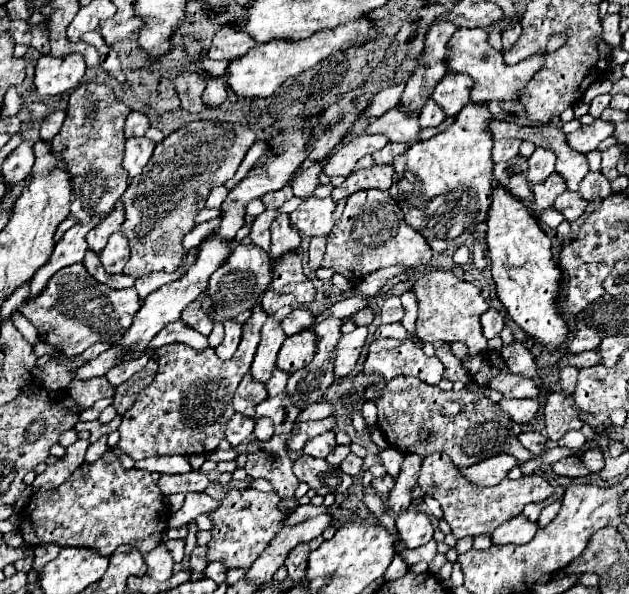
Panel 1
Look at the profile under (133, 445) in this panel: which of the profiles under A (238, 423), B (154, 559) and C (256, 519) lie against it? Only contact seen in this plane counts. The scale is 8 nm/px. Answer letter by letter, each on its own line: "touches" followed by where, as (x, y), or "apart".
A: touches (226, 425)
B: apart
C: apart

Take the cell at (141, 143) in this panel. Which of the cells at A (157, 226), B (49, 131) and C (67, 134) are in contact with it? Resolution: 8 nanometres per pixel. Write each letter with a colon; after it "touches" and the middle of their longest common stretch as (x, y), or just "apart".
A: touches (146, 163)
B: apart
C: touches (122, 160)

